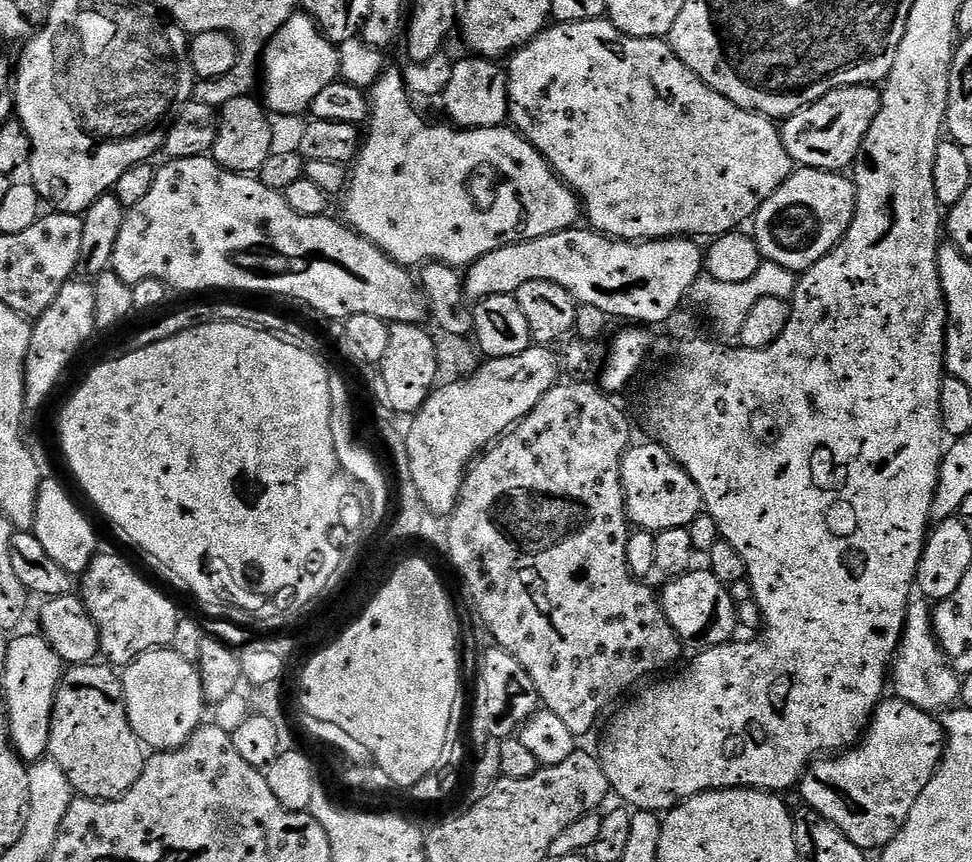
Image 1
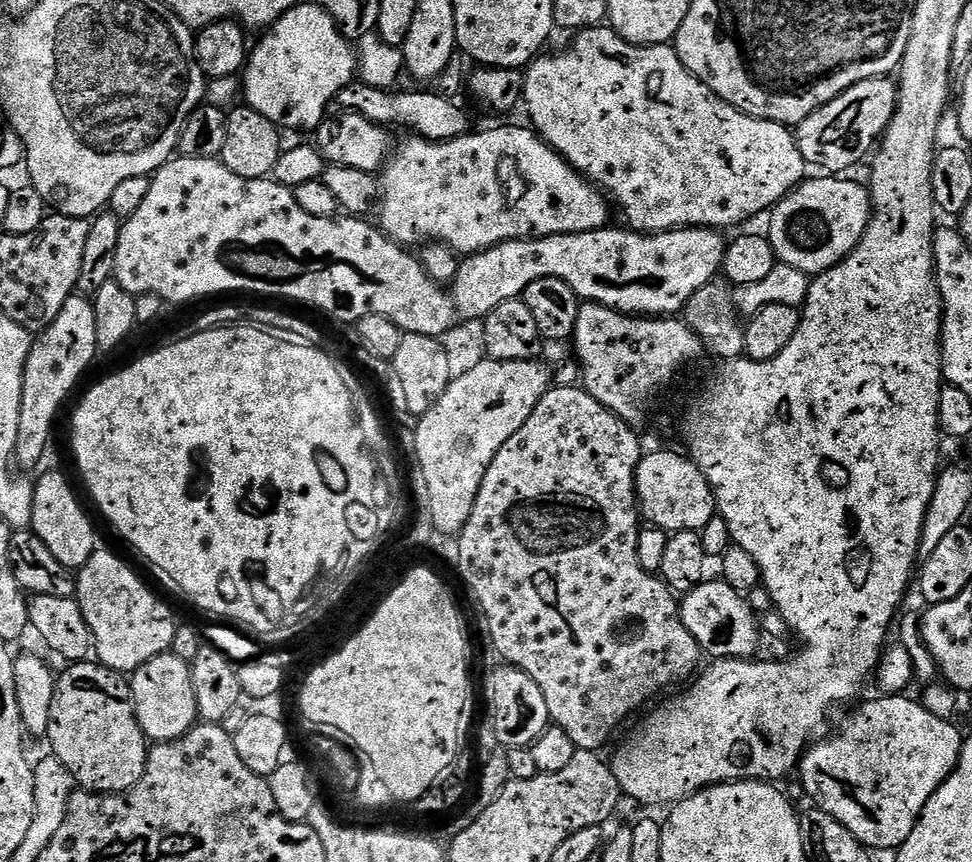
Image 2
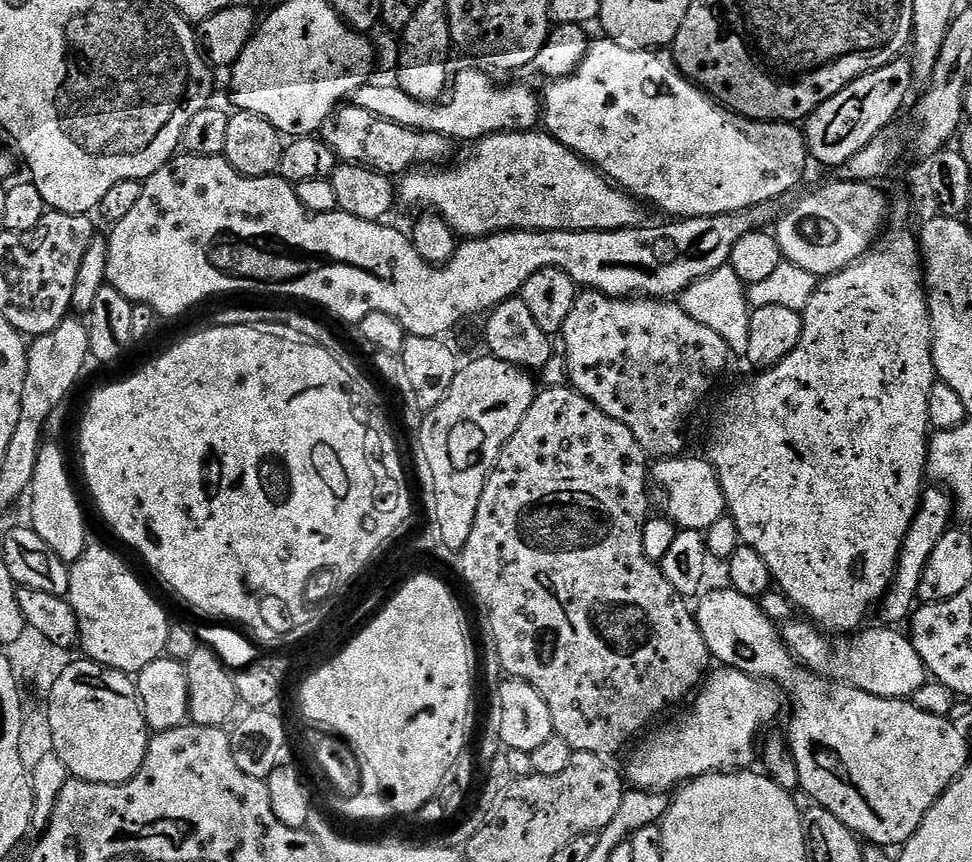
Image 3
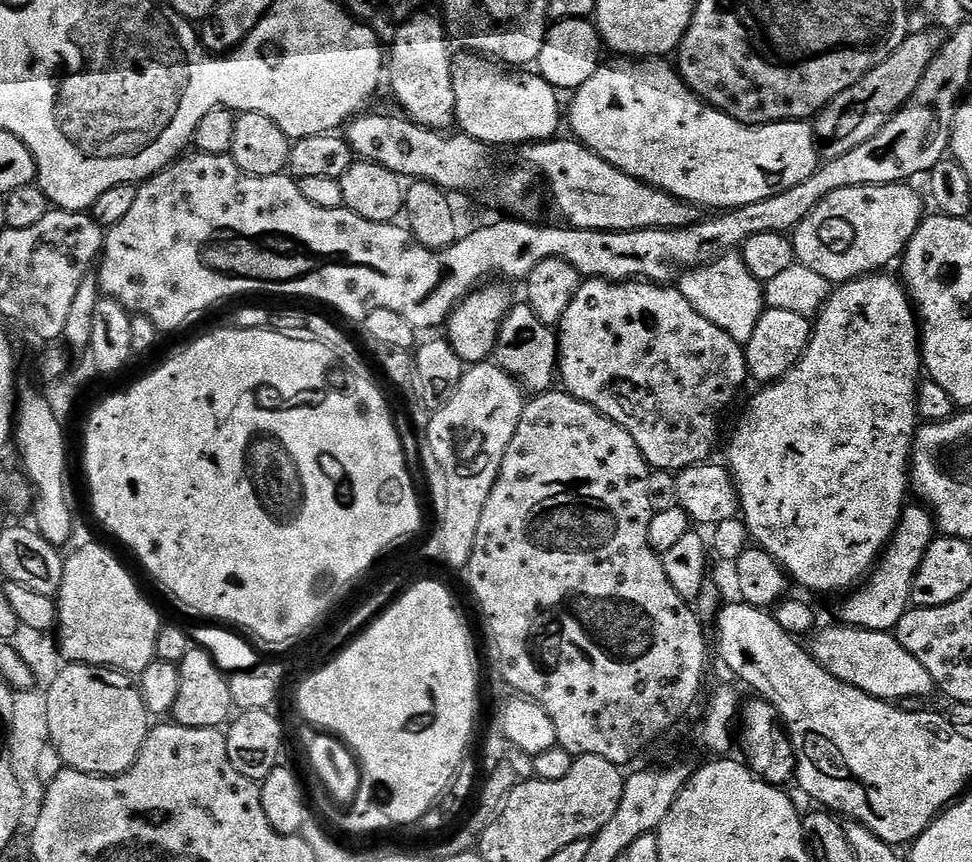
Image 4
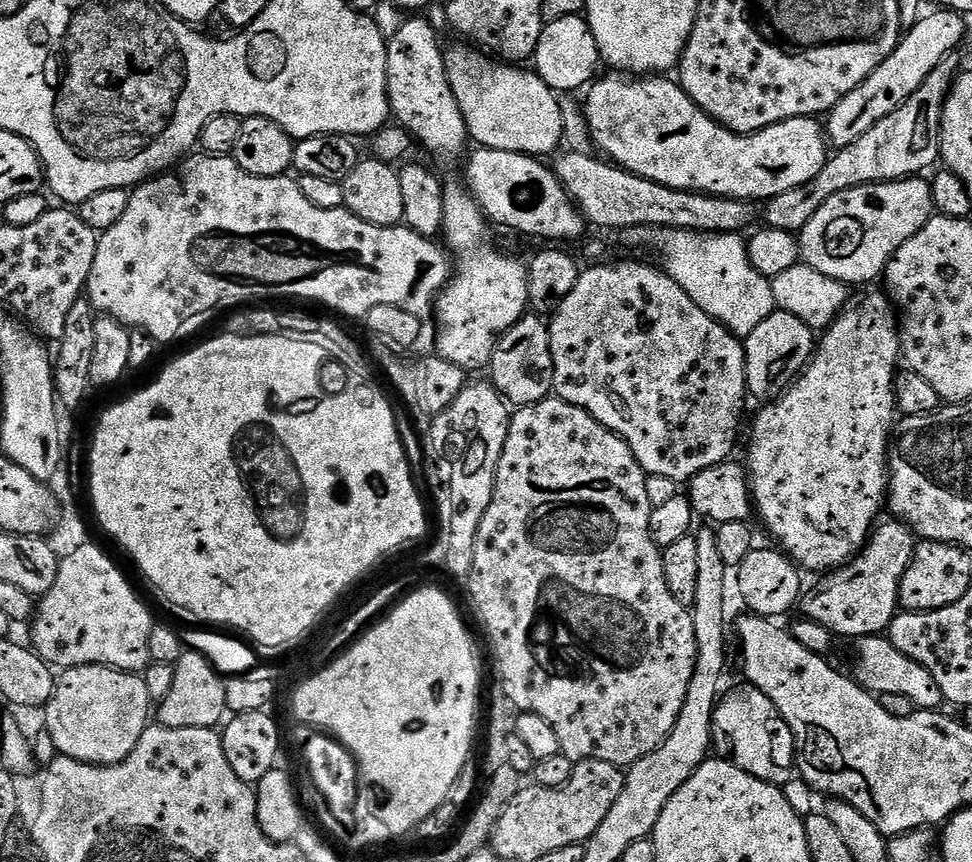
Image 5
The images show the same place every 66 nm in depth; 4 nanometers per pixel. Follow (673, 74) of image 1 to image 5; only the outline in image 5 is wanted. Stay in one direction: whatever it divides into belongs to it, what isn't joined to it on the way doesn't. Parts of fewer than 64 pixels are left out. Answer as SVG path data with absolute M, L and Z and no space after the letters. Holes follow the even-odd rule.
M608 74L605 80L597 79L587 89L588 104L583 105L592 142L609 161L647 180L658 182L687 192L705 192L711 196L725 196L749 202L767 202L794 186L806 186L810 178L818 175L830 155L830 145L819 119L799 116L778 122L761 132L749 136L734 134L710 119L692 101L675 79L664 74L649 74L643 78L629 78L624 74Z

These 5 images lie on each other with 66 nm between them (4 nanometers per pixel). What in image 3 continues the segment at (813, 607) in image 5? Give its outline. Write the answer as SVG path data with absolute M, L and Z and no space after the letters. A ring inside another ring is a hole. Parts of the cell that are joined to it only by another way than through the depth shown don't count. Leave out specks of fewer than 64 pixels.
M925 487L916 517L900 551L900 560L896 563L896 574L882 601L884 616L888 619L885 621L889 625L900 626L903 620L905 623L917 607L922 570L926 570L926 562L930 558L930 554L934 554L934 546L938 546L938 538L942 538L942 534L949 532L950 525L953 523L951 520L954 520L953 497L943 487Z

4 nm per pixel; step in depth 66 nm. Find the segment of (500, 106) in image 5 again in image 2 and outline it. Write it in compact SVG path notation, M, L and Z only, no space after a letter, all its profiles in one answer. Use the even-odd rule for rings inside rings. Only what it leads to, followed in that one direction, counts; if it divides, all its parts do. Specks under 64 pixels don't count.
M353 82L345 86L343 90L338 93L335 99L335 103L337 105L341 104L339 107L341 109L347 110L349 112L353 112L354 114L362 114L362 118L366 118L370 122L374 122L375 124L381 126L393 126L392 124L400 123L402 127L408 128L404 130L411 130L413 133L416 133L420 136L425 136L428 140L453 140L455 136L462 136L465 132L469 131L470 124L468 124L468 116L463 112L462 109L459 108L458 105L455 104L452 100L447 100L444 96L435 96L432 92L396 92L397 90L389 90L387 88L375 88L374 86L370 86L369 84L363 82Z

